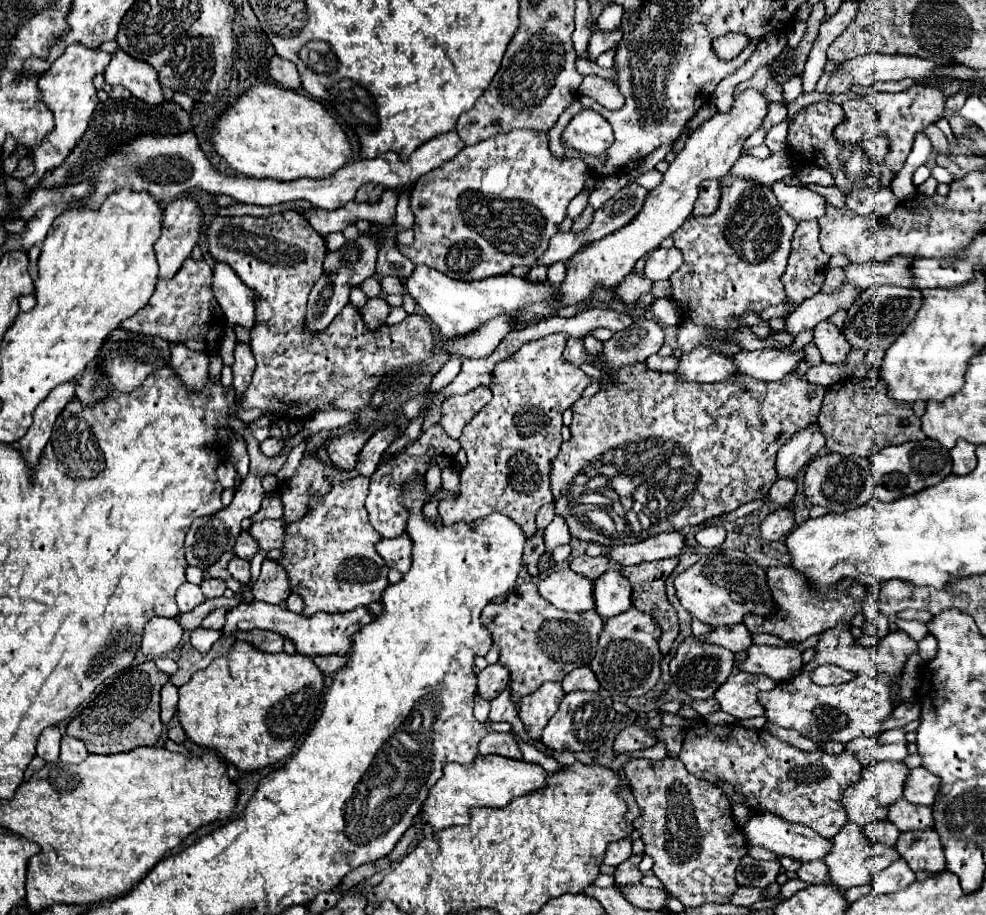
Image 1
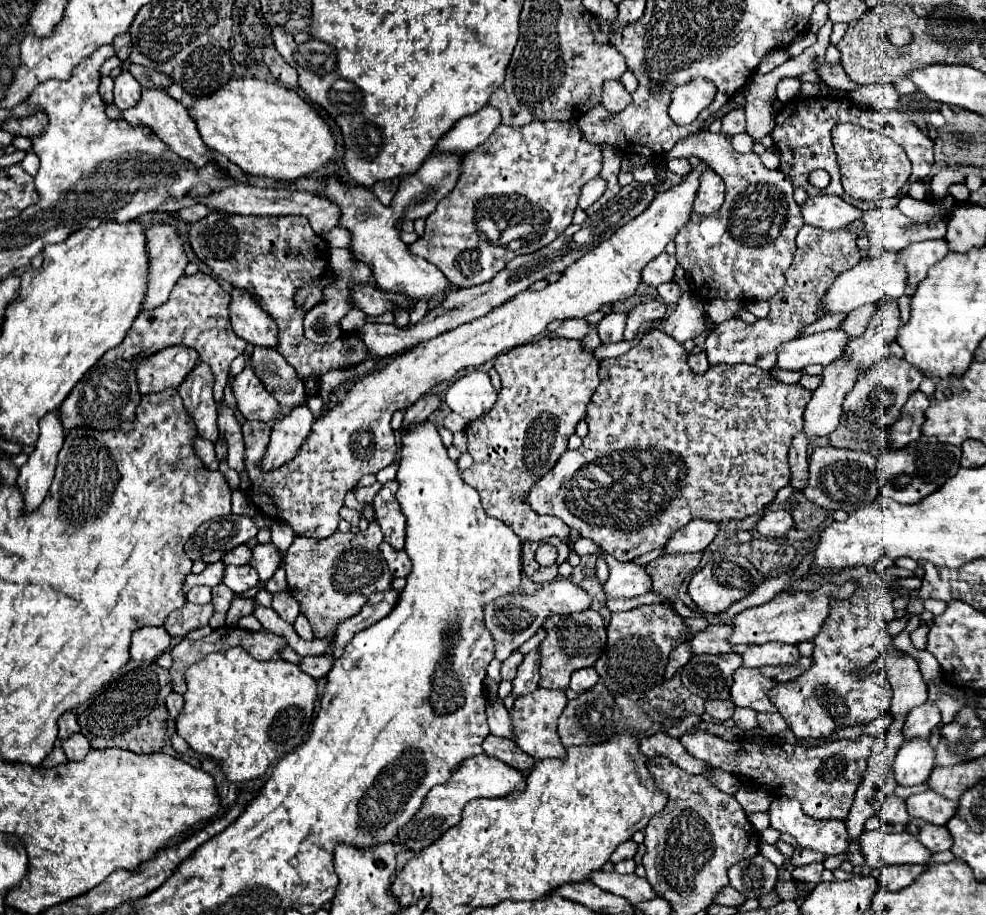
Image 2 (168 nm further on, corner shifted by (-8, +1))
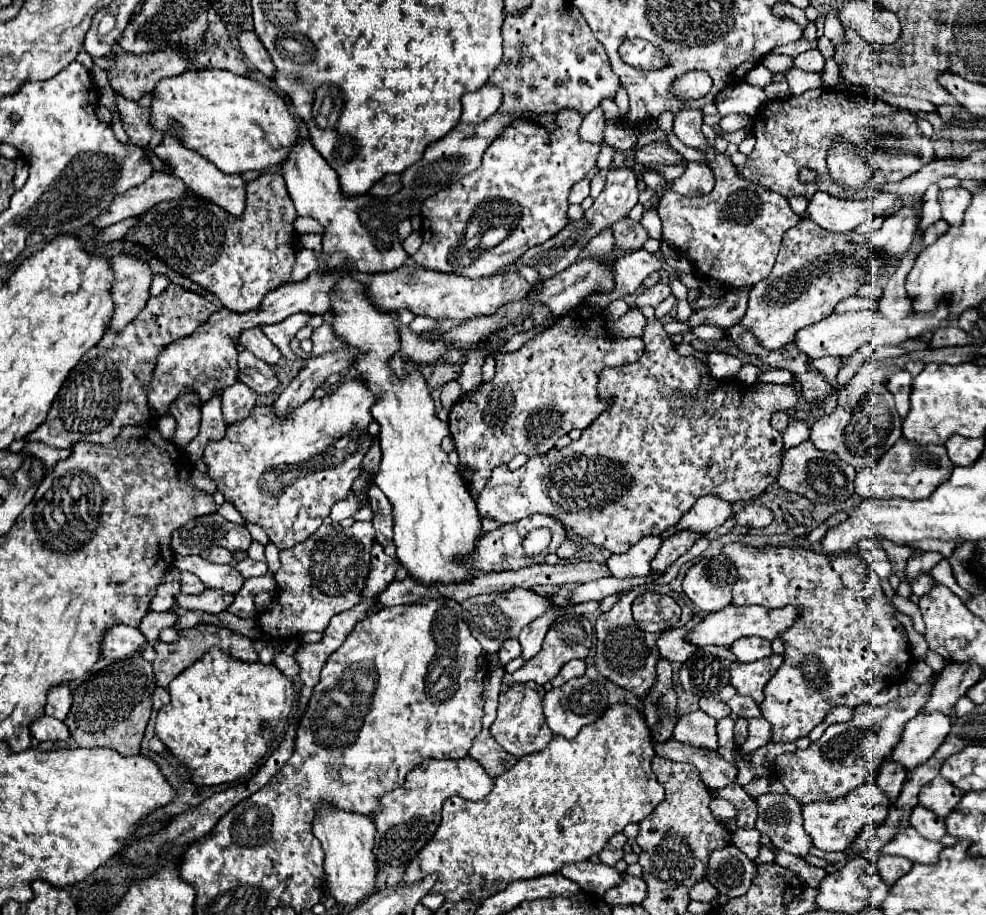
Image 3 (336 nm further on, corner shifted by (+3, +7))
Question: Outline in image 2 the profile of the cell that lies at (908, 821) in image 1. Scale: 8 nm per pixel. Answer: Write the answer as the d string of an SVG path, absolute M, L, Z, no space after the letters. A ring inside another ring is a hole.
M925 791L919 795L911 795L907 799L907 813L917 819L925 819L935 825L945 825L955 811L959 809L959 803L951 803L949 799L943 799L943 795L935 791Z

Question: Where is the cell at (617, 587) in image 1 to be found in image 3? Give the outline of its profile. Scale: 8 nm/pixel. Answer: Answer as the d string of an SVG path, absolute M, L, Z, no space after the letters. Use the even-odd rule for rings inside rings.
M644 537L644 541L638 541L626 553L610 555L606 559L610 575L616 579L648 577L652 555L656 555L656 551L660 549L660 543L662 543L660 537Z

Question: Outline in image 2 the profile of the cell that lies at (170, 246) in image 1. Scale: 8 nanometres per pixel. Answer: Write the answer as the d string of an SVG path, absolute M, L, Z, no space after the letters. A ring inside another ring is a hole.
M153 225L147 229L147 255L149 255L149 279L147 299L143 309L155 309L169 299L171 289L183 275L187 257L181 247L181 239L173 225Z

